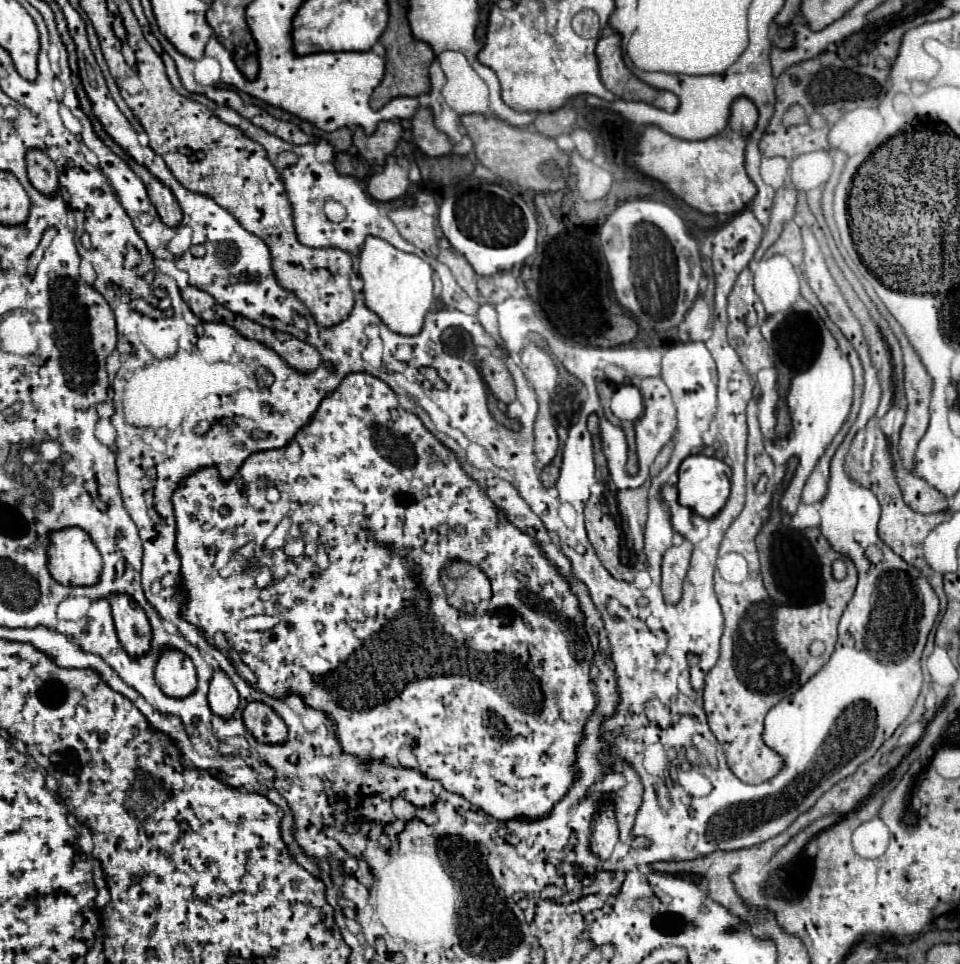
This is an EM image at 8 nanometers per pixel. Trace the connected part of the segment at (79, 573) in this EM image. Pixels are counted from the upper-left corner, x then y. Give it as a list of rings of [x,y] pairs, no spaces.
[[[81,528],[51,534],[49,572],[63,586],[95,586],[101,576],[101,554]]]

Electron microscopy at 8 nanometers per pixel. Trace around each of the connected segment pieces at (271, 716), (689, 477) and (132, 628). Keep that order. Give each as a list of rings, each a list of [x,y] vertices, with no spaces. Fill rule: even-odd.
[[[249,702],[243,710],[245,728],[261,744],[285,744],[287,726],[285,722],[263,702]]]
[[[687,456],[679,468],[679,504],[689,508],[693,514],[701,518],[713,518],[727,502],[729,498],[729,480],[731,480],[731,468],[719,460],[709,456]]]
[[[115,594],[109,602],[121,646],[131,658],[145,656],[151,648],[151,626],[143,608],[125,594]]]

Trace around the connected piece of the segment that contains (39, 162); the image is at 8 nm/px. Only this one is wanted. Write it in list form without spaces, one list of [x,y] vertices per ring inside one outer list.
[[[41,150],[27,152],[27,172],[29,180],[41,194],[53,196],[59,192],[59,174],[53,160]]]

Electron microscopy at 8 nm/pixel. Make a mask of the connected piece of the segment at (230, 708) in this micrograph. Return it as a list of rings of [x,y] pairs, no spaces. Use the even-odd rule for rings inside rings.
[[[217,670],[213,674],[211,686],[209,686],[209,706],[211,706],[213,714],[217,714],[219,718],[225,718],[225,720],[229,720],[239,706],[239,694],[237,694],[233,682],[221,670]]]

